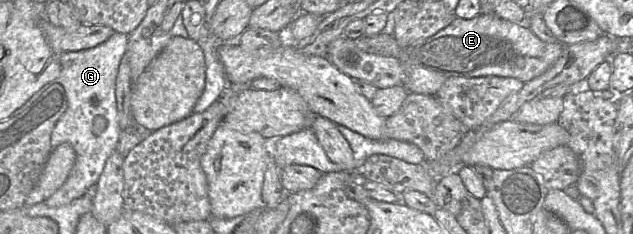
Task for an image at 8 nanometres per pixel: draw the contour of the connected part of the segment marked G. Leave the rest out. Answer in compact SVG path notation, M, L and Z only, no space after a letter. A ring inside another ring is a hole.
M114 32L109 39L93 48L57 54L61 64L61 73L54 82L64 88L68 107L51 133L51 149L62 143L68 143L76 153L76 161L64 184L44 201L49 207L67 205L92 191L107 159L117 150L120 128L115 97L116 78L127 42L128 34ZM96 116L102 116L107 121L106 129L99 136L92 132Z

